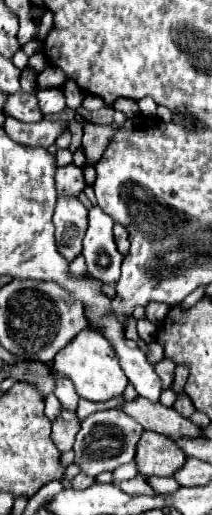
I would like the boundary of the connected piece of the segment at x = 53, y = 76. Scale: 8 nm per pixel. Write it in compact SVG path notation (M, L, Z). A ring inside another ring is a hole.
M45 68L37 78L35 78L35 82L37 82L37 86L39 88L47 88L47 86L61 86L63 82L67 80L67 76L61 72L61 70L57 70L57 68Z

